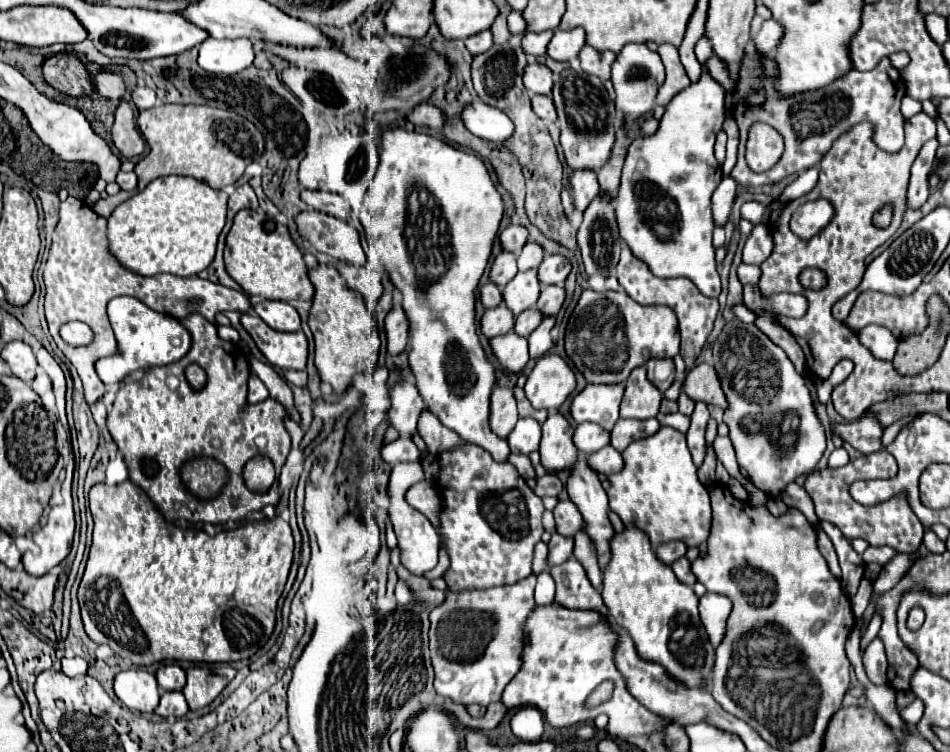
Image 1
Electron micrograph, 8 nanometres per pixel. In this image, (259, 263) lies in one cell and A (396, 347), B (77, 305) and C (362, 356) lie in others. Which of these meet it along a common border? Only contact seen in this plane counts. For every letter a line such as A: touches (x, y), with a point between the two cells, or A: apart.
A: apart
B: touches (247, 294)
C: touches (311, 283)

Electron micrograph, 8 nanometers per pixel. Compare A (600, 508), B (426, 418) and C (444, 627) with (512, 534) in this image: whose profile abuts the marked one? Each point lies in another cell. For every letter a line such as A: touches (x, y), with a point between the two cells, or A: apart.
A: apart
B: touches (450, 448)
C: touches (488, 588)

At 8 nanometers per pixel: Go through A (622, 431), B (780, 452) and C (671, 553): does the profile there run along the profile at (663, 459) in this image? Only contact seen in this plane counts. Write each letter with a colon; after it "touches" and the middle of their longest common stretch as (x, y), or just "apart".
A: touches (641, 439)
B: apart
C: touches (670, 541)

